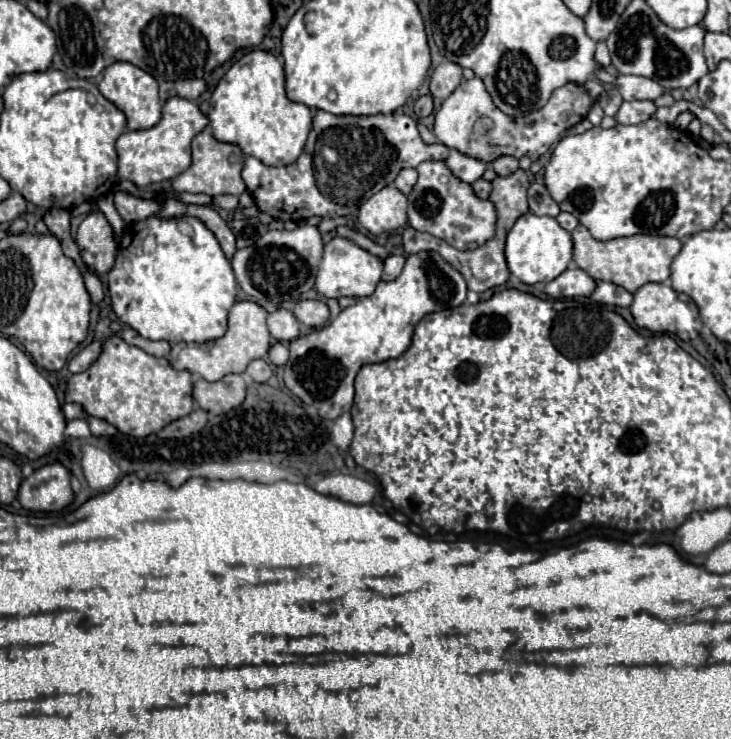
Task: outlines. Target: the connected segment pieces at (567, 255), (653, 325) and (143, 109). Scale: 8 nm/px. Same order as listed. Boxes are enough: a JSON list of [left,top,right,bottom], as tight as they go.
[[506,212,572,284],[630,282,702,342],[98,62,162,130]]

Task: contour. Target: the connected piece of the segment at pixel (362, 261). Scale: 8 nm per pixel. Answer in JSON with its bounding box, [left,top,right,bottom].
[316,236,384,300]

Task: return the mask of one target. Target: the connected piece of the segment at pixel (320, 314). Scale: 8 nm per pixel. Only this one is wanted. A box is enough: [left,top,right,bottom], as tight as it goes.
[292,300,330,328]

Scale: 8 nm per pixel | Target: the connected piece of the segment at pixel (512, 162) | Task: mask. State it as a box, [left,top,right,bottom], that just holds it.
[492,156,518,176]

